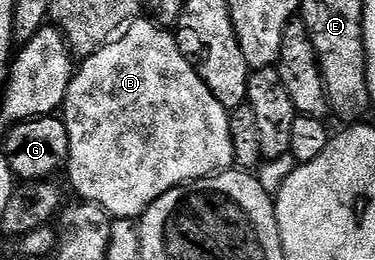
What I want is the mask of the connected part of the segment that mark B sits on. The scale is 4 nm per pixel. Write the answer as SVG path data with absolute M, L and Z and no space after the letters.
M150 19L136 20L122 36L98 49L95 54L86 58L78 66L75 78L69 83L69 91L65 95L65 103L61 110L61 120L66 125L69 135L69 155L67 156L65 173L67 172L71 176L71 185L83 196L80 198L84 202L101 206L115 219L142 218L144 211L161 195L168 193L170 189L178 189L180 185L192 181L201 181L204 177L213 177L216 173L230 170L235 165L230 112L224 105L217 103L213 91L209 91L209 87L205 87L199 70L192 65L184 46L182 44L179 46L171 33L174 32L168 31L164 26L156 25Z

